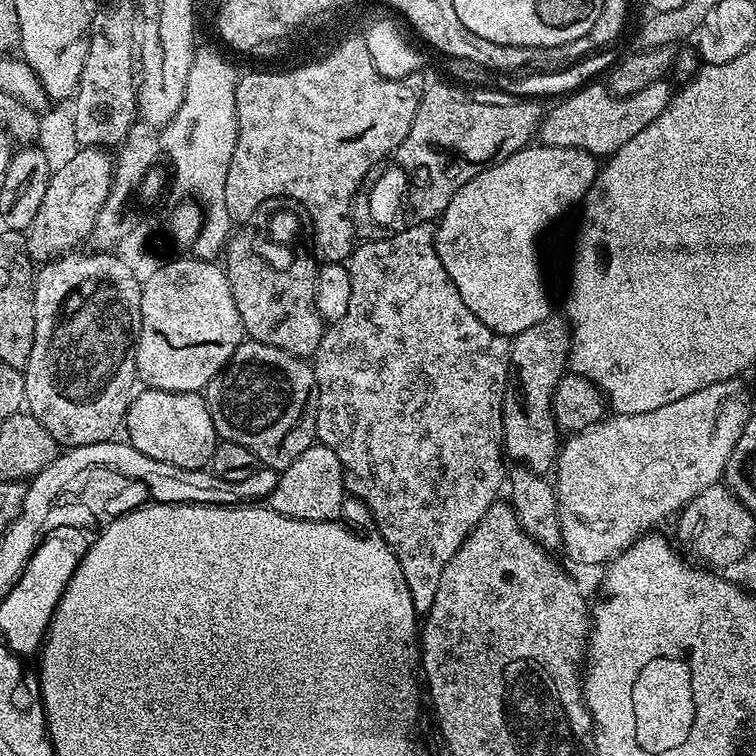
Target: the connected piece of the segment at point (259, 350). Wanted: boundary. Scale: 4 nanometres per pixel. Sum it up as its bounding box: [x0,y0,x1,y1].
[202,339,316,470]

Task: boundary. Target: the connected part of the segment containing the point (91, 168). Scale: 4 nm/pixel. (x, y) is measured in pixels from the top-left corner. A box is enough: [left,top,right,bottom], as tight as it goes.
[26,147,113,262]

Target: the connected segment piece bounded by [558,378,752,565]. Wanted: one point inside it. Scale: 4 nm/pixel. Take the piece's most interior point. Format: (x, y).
(621, 486)

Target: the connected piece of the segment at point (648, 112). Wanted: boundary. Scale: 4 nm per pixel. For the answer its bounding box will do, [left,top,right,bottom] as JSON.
[538,79,674,158]

